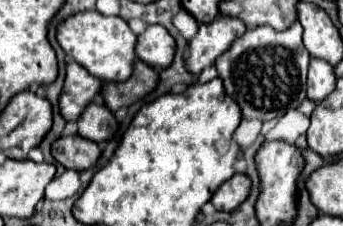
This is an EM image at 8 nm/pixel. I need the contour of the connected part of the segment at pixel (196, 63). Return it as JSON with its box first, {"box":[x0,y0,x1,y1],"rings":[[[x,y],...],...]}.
{"box":[186,17,246,75],"rings":[[[216,17],[212,23],[200,25],[196,37],[190,41],[190,57],[186,61],[188,71],[200,75],[206,67],[212,67],[244,31],[246,25],[234,17]]]}

